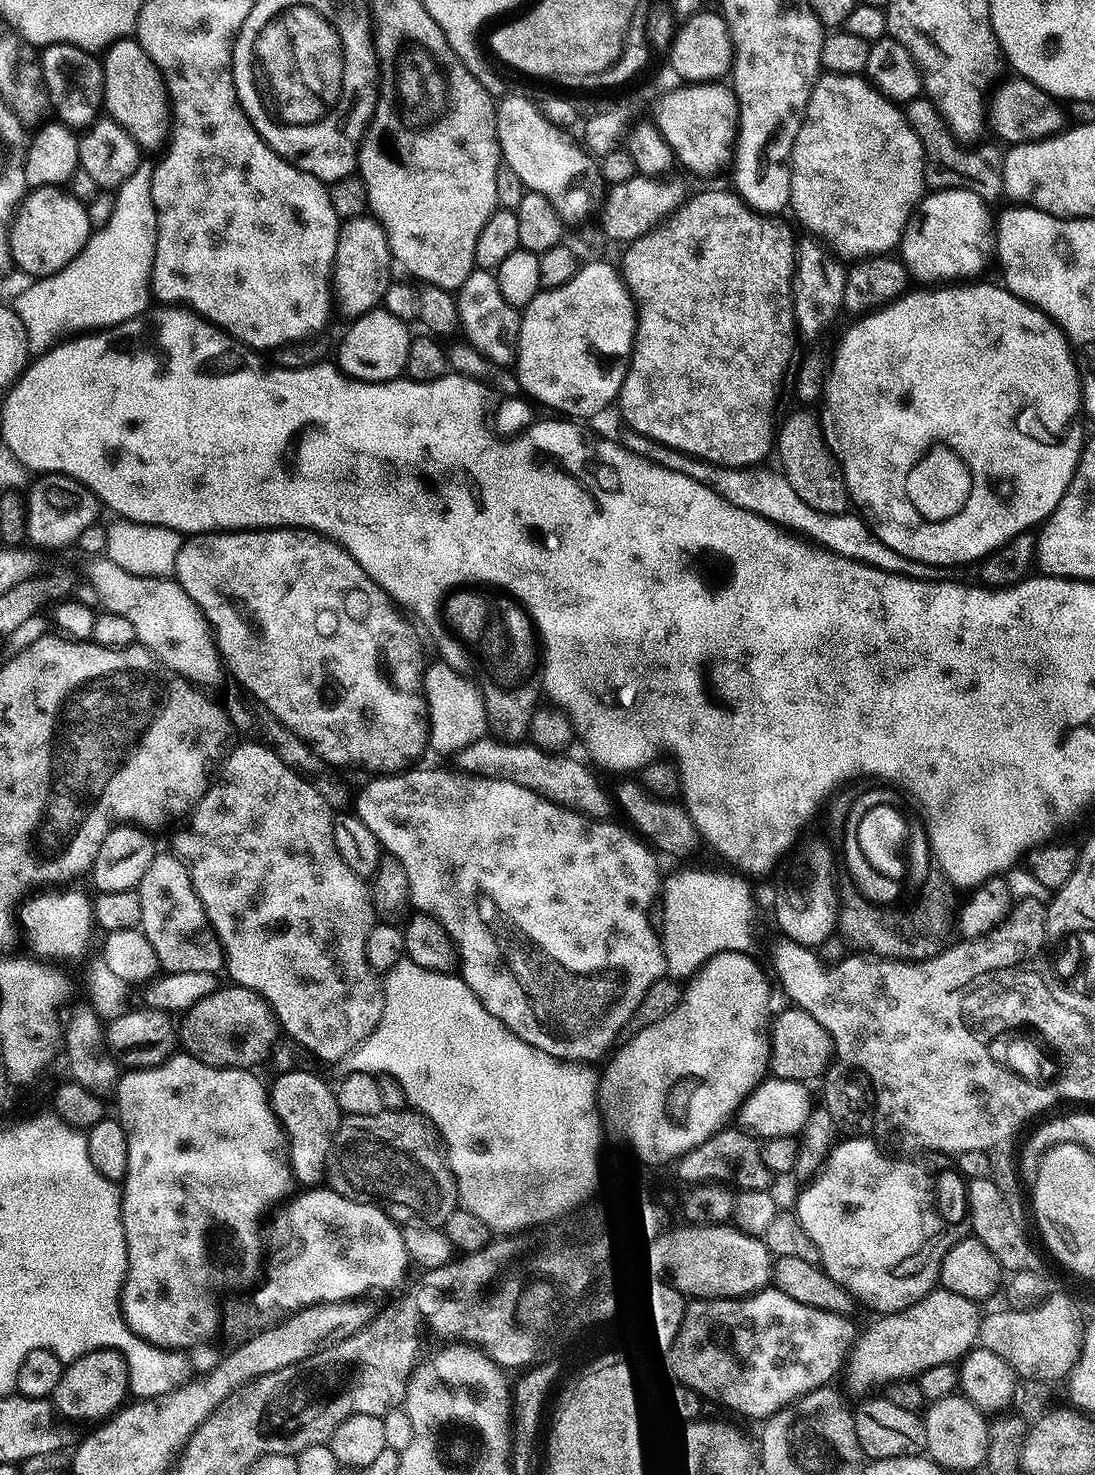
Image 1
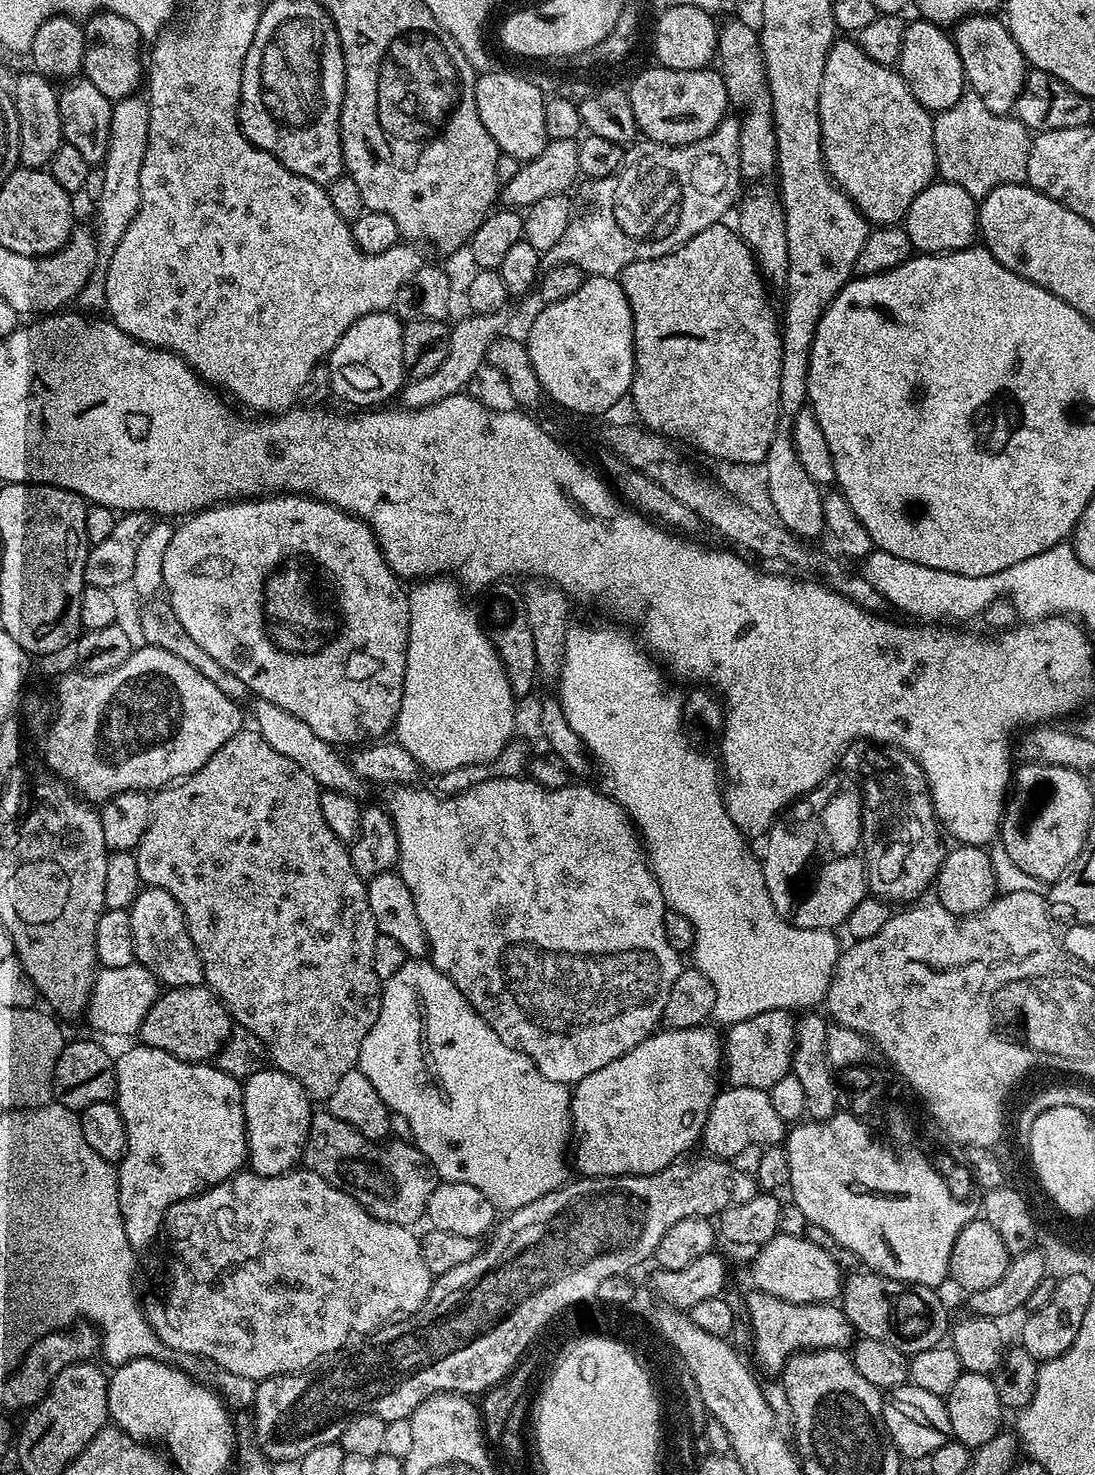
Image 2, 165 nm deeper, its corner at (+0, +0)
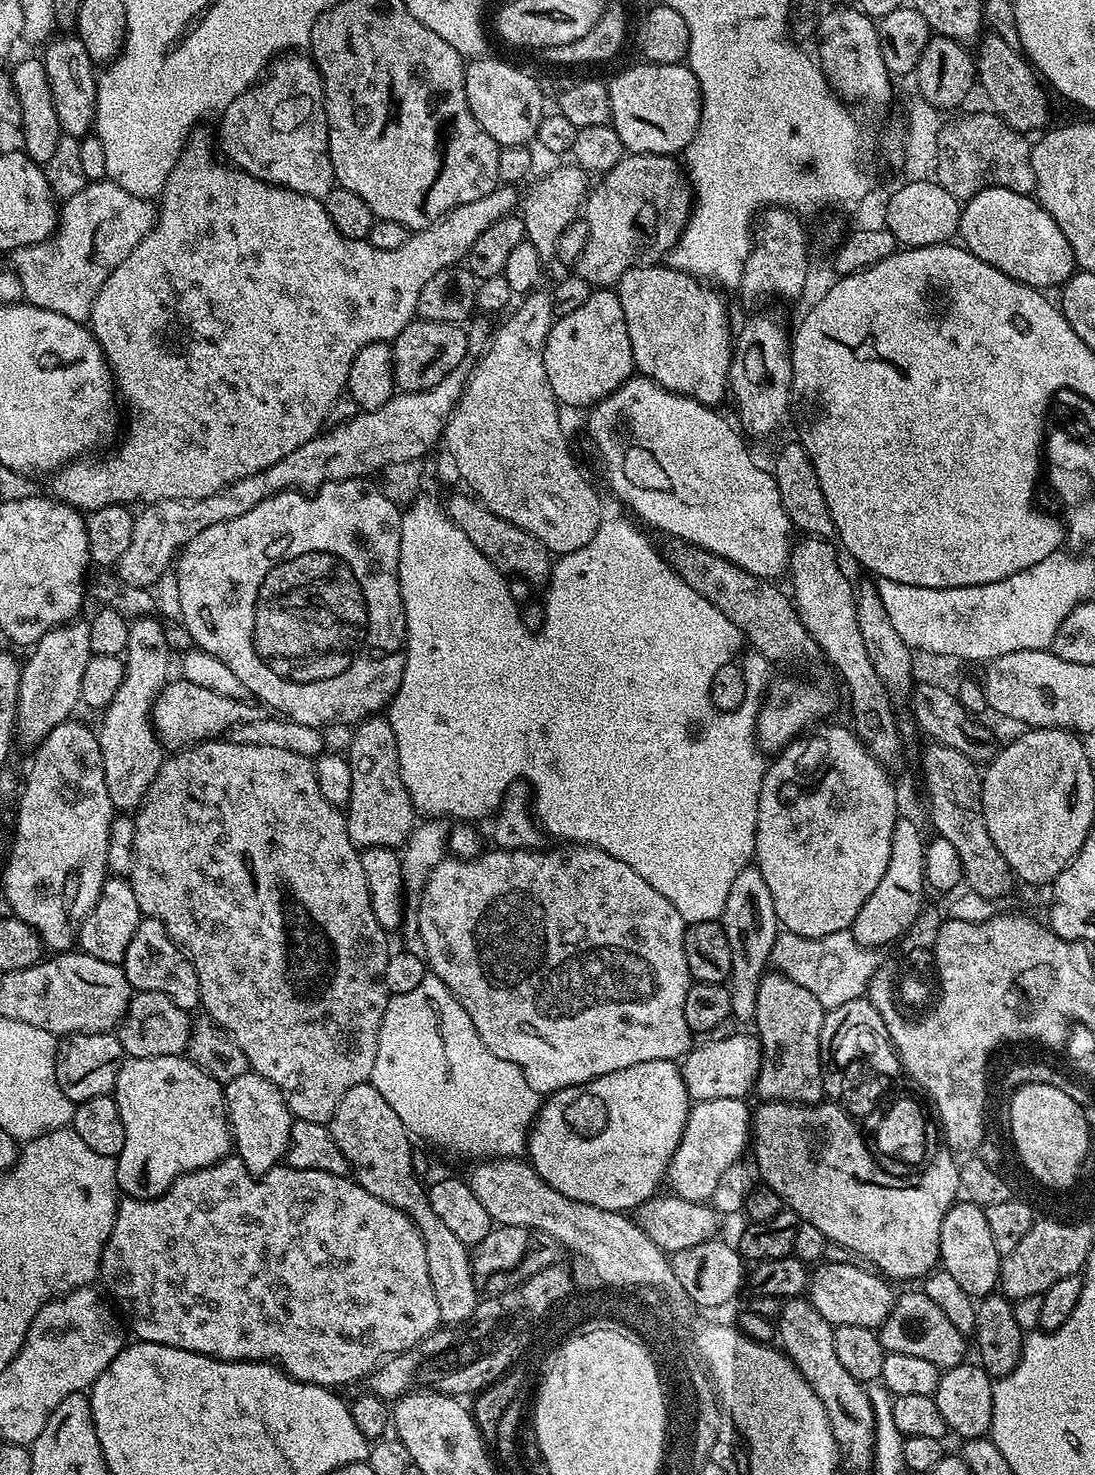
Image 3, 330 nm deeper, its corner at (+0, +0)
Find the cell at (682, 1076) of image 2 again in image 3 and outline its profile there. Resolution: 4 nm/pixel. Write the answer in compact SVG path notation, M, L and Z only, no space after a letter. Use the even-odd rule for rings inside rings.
M677 1061L638 1062L638 1066L626 1066L626 1070L614 1070L614 1074L551 1093L532 1121L526 1156L533 1170L567 1198L628 1214L657 1195L656 1187L667 1177L668 1163L682 1138L689 1107Z

